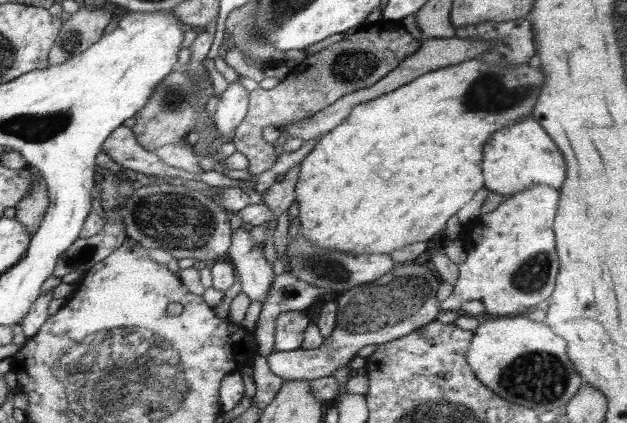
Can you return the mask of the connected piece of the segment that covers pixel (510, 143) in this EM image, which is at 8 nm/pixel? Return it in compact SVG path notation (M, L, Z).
M532 113L524 119L494 131L484 147L482 147L482 179L488 191L500 193L502 197L510 197L514 193L524 191L526 187L552 187L558 191L564 179L564 161L556 145L550 137L540 129L540 125L532 119Z

